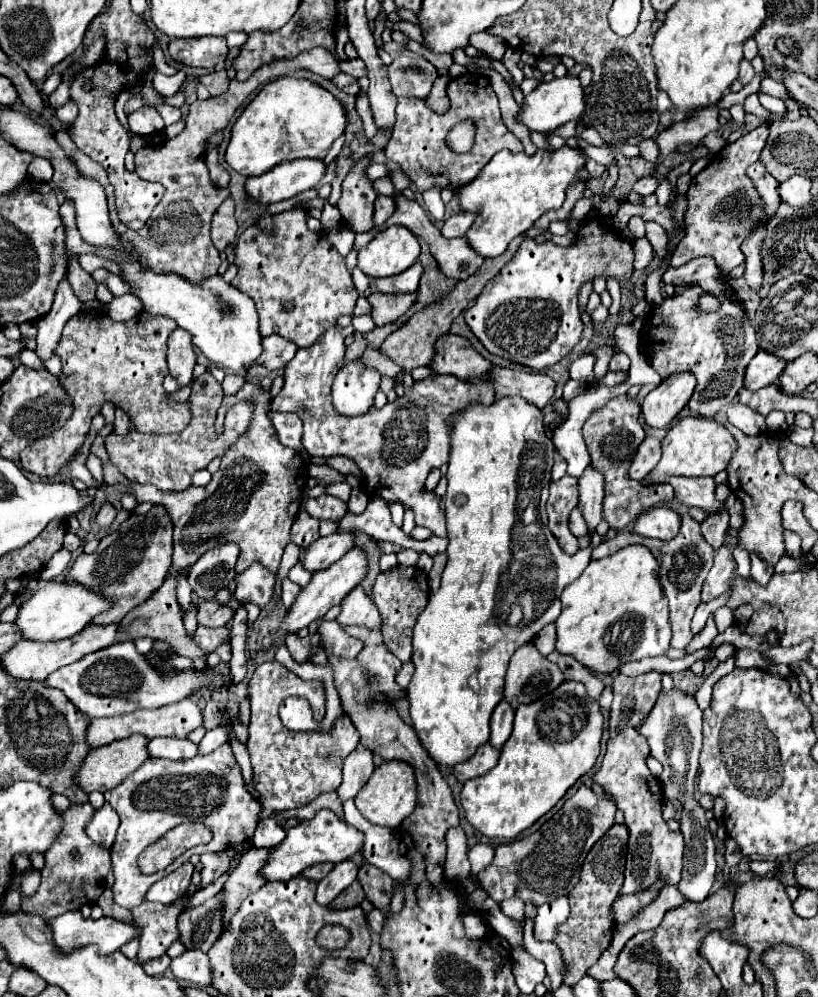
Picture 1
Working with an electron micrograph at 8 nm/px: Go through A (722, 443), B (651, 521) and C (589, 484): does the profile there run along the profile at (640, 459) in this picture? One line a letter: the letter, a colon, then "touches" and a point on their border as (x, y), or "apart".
A: touches (656, 463)
B: apart
C: apart

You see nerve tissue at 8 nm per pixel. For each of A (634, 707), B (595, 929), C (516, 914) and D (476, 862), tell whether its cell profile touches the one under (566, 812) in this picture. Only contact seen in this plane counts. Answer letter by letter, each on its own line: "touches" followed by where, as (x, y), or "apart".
A: touches (611, 800)
B: touches (585, 858)
C: touches (513, 897)
D: touches (488, 863)

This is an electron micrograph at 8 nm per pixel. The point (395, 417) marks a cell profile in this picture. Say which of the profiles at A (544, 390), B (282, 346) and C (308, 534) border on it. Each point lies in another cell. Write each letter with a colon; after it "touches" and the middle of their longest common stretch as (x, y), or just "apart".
A: touches (495, 388)
B: touches (292, 357)
C: apart

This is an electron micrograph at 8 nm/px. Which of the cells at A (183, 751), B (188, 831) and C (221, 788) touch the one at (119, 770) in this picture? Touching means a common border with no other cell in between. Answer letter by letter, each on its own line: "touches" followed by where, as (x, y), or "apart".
A: touches (148, 749)
B: apart
C: touches (131, 774)

